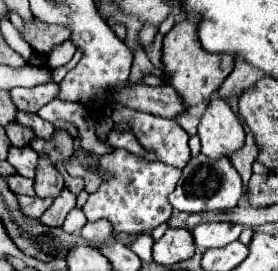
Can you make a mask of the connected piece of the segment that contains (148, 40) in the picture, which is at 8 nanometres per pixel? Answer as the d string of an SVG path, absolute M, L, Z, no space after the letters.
M147 23L142 26L142 29L139 32L138 37L139 41L141 41L141 44L143 45L144 50L146 50L147 47L153 42L157 32L158 32L157 27L147 25Z

